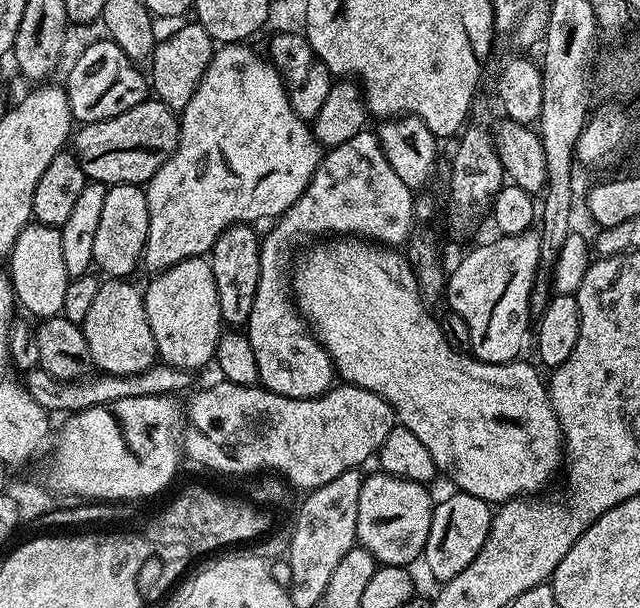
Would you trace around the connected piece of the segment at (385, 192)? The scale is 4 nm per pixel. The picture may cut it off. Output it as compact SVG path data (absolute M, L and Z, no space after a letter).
M372 130L360 131L351 141L324 152L299 201L288 207L261 239L259 289L255 293L247 334L255 349L255 365L259 365L259 383L265 390L292 399L314 399L324 395L335 383L333 358L305 316L298 312L291 290L297 246L312 244L320 240L317 239L320 235L327 235L325 237L356 237L400 248L410 242L415 231L413 195L391 167L391 161L387 161Z

